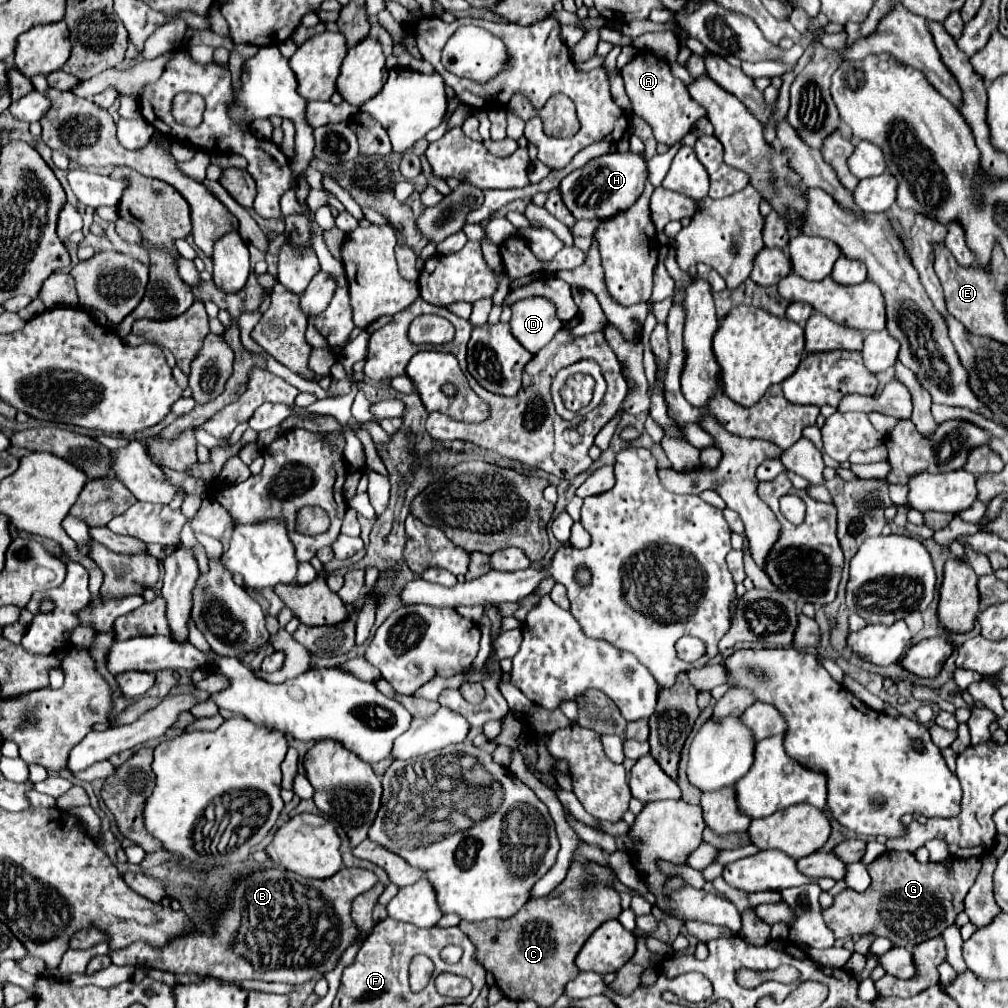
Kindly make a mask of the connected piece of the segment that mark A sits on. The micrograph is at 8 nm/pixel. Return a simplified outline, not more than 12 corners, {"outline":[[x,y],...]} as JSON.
{"outline":[[636,53],[622,67],[634,115],[674,145],[704,117],[670,63]]}

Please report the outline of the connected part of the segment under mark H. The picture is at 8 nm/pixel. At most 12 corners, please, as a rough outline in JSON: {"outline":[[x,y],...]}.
{"outline":[[608,153],[562,179],[576,219],[630,209],[648,177],[644,153]]}

